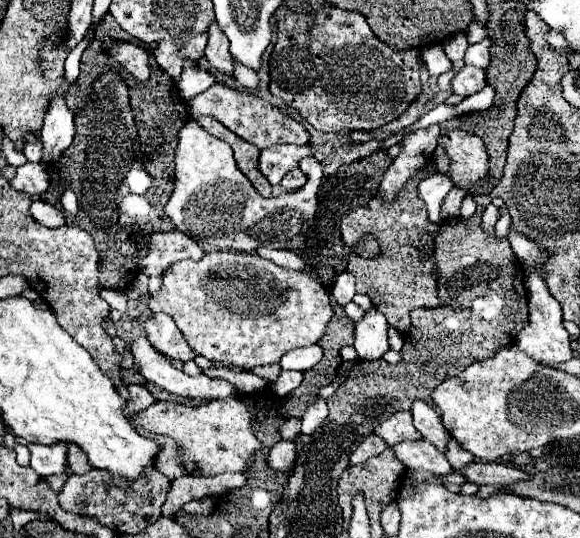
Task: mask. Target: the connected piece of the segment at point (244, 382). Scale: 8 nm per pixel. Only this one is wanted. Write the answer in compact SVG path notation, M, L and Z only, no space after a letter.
M219 365L219 367L209 367L209 369L203 369L203 373L211 379L227 379L237 391L241 393L253 393L253 391L261 391L267 381L263 377L257 377L249 371L233 371L225 365Z

